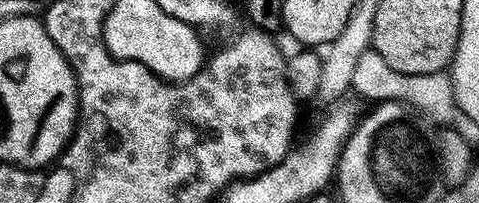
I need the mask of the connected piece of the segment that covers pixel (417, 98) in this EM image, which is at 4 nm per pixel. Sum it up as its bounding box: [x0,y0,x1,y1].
[353,49,460,124]

